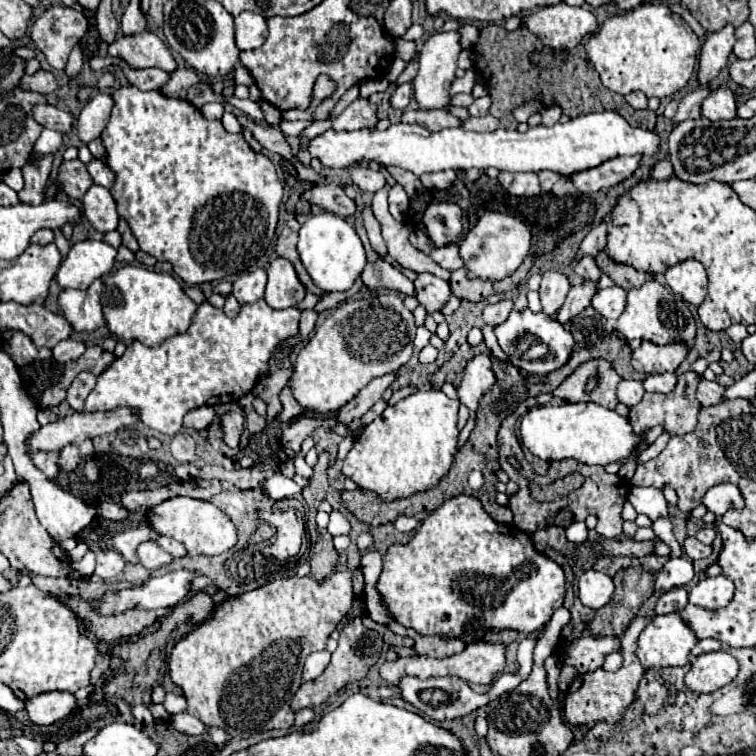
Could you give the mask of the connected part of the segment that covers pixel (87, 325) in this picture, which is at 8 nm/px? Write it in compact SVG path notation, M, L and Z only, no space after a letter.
M96 279L88 289L62 289L58 295L58 309L64 319L72 325L74 333L92 333L94 329L102 327L104 315L100 305L102 281Z

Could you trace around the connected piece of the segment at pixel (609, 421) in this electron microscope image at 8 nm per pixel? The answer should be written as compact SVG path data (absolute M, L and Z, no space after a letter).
M566 403L566 405L544 405L544 407L532 407L520 425L520 435L524 447L544 461L562 461L562 459L576 459L586 465L606 465L612 461L620 461L622 457L628 457L632 447L642 439L642 433L636 435L632 431L632 425L626 417L620 417L616 411L606 409L596 403Z

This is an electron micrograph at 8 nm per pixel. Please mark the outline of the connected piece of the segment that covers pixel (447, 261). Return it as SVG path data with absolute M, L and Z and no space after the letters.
M446 245L446 247L432 247L430 259L438 263L442 269L456 271L462 267L460 255L458 255L458 245Z

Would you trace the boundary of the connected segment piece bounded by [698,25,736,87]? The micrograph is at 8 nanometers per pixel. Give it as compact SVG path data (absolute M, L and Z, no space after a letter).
M726 25L724 29L706 35L706 41L700 51L700 69L698 69L698 83L700 87L706 87L728 63L728 55L732 53L736 39L734 39L734 27Z

